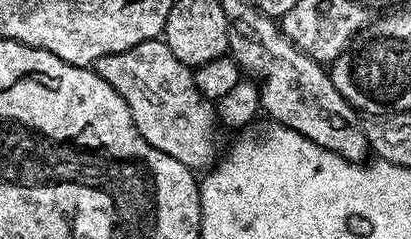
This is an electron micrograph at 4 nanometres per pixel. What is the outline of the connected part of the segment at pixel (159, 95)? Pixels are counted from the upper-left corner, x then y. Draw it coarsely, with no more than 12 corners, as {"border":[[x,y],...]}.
{"border":[[166,40],[93,68],[145,143],[192,171],[216,164],[216,106]]}

